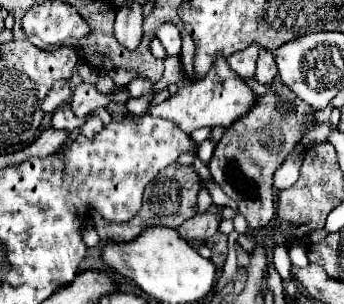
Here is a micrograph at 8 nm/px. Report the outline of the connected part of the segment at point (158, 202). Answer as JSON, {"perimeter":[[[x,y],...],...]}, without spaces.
{"perimeter":[[[172,163],[168,165],[164,171],[160,171],[160,175],[156,179],[152,179],[152,183],[144,189],[144,203],[140,213],[126,223],[108,223],[106,219],[100,219],[100,215],[96,215],[94,221],[94,229],[98,231],[100,239],[110,243],[126,243],[136,239],[144,229],[148,227],[170,227],[170,229],[178,229],[186,219],[190,219],[192,215],[198,213],[196,207],[196,195],[202,187],[202,179],[198,175],[198,171],[194,167],[186,167],[180,163]]]}

